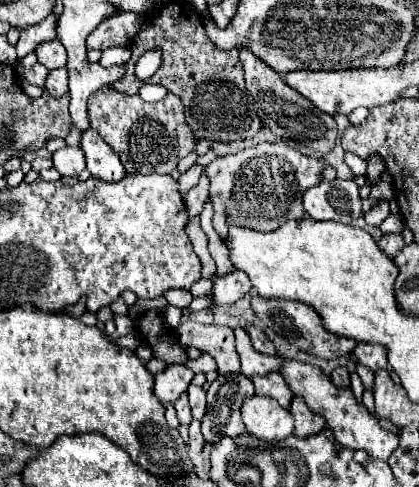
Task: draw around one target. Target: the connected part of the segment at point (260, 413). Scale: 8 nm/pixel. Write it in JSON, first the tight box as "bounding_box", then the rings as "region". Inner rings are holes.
{"bounding_box":[242,395,292,441],"region":[[[254,395],[242,407],[242,421],[246,431],[262,441],[282,441],[292,435],[292,413],[280,407],[272,397]]]}

